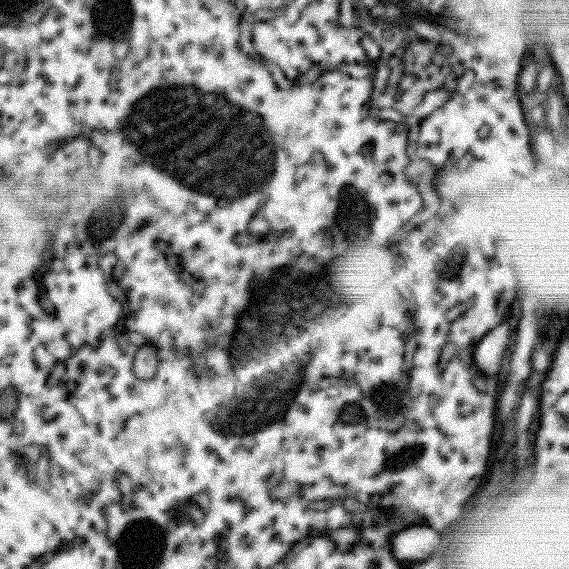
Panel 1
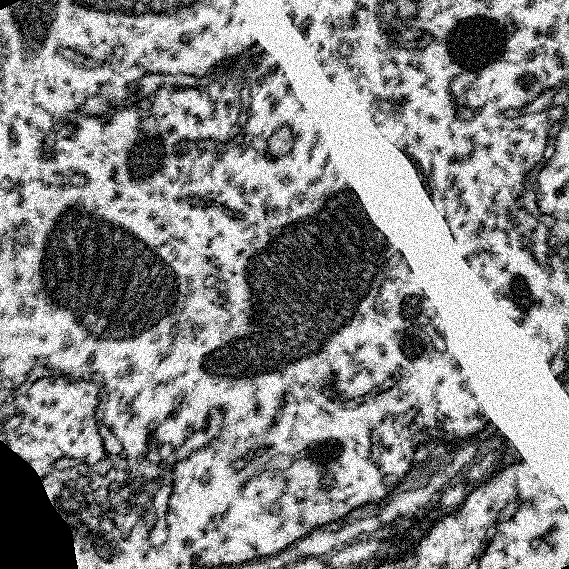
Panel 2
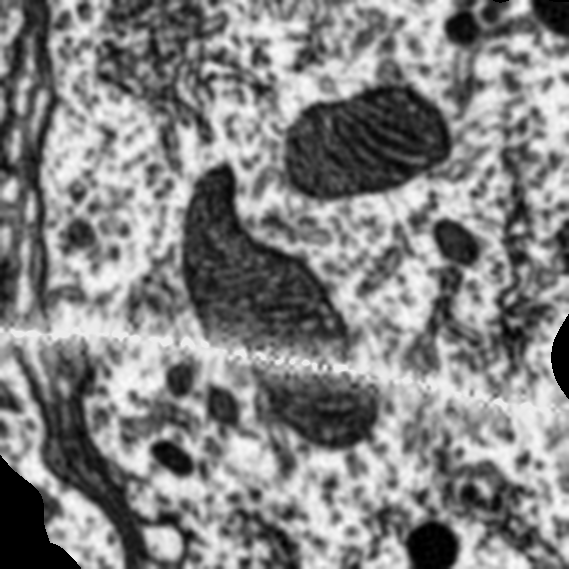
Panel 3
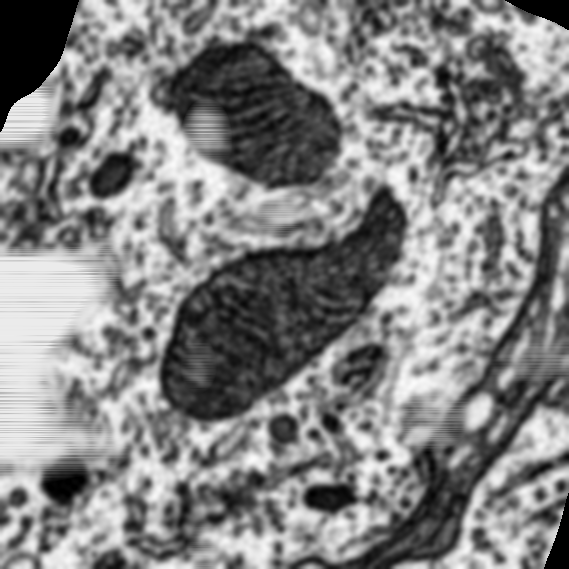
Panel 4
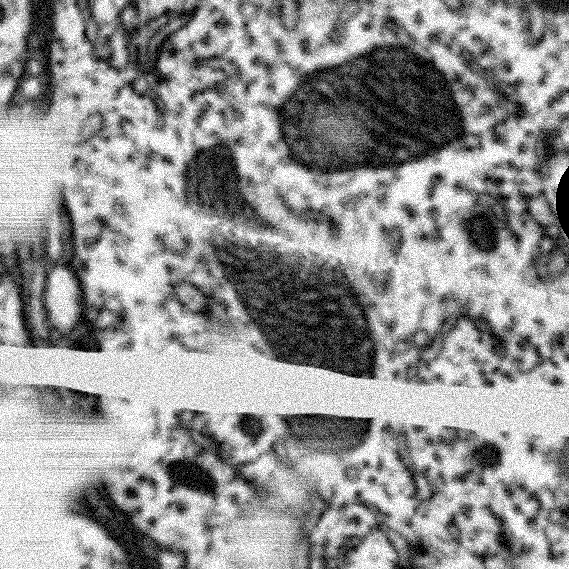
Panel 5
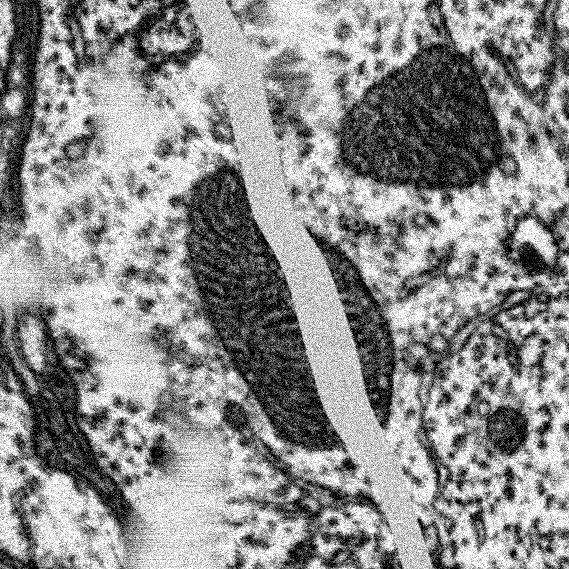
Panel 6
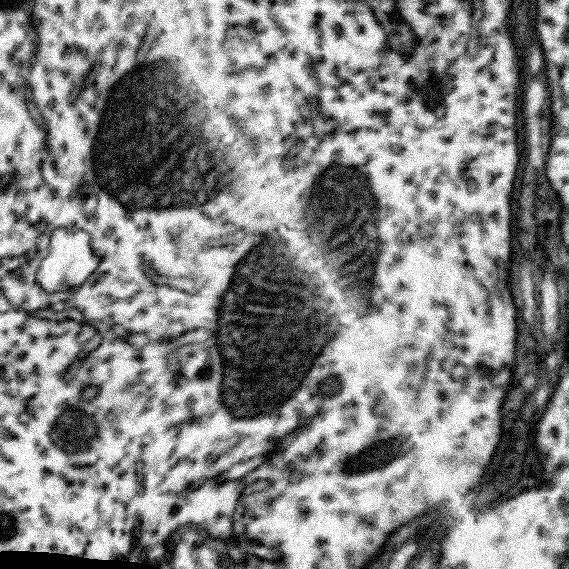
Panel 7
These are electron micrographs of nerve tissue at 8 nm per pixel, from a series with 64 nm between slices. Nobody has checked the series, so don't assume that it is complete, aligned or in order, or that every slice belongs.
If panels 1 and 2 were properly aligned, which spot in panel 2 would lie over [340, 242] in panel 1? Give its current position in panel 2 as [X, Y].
[263, 339]

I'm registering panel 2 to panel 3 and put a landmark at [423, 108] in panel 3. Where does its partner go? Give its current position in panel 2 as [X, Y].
[47, 248]

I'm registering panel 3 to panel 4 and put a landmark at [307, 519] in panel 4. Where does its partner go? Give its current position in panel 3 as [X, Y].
[189, 490]

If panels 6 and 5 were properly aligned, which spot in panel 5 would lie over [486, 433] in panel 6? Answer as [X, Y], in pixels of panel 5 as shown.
[466, 456]

